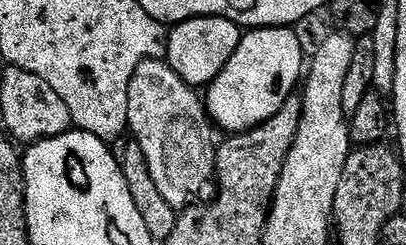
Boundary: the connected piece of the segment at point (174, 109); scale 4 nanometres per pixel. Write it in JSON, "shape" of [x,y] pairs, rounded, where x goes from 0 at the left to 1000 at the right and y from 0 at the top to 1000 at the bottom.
{"shape":[[[409,241],[352,245],[337,269],[337,286],[318,335],[313,518],[320,551],[333,551],[325,555],[330,584],[347,596],[347,629],[357,629],[357,661],[367,678],[377,751],[387,759],[387,776],[397,776],[397,792],[416,824],[416,841],[426,841],[436,857],[458,857],[493,824],[517,820],[532,796],[532,527],[525,518],[520,478],[510,465],[502,396],[421,282]]]}

